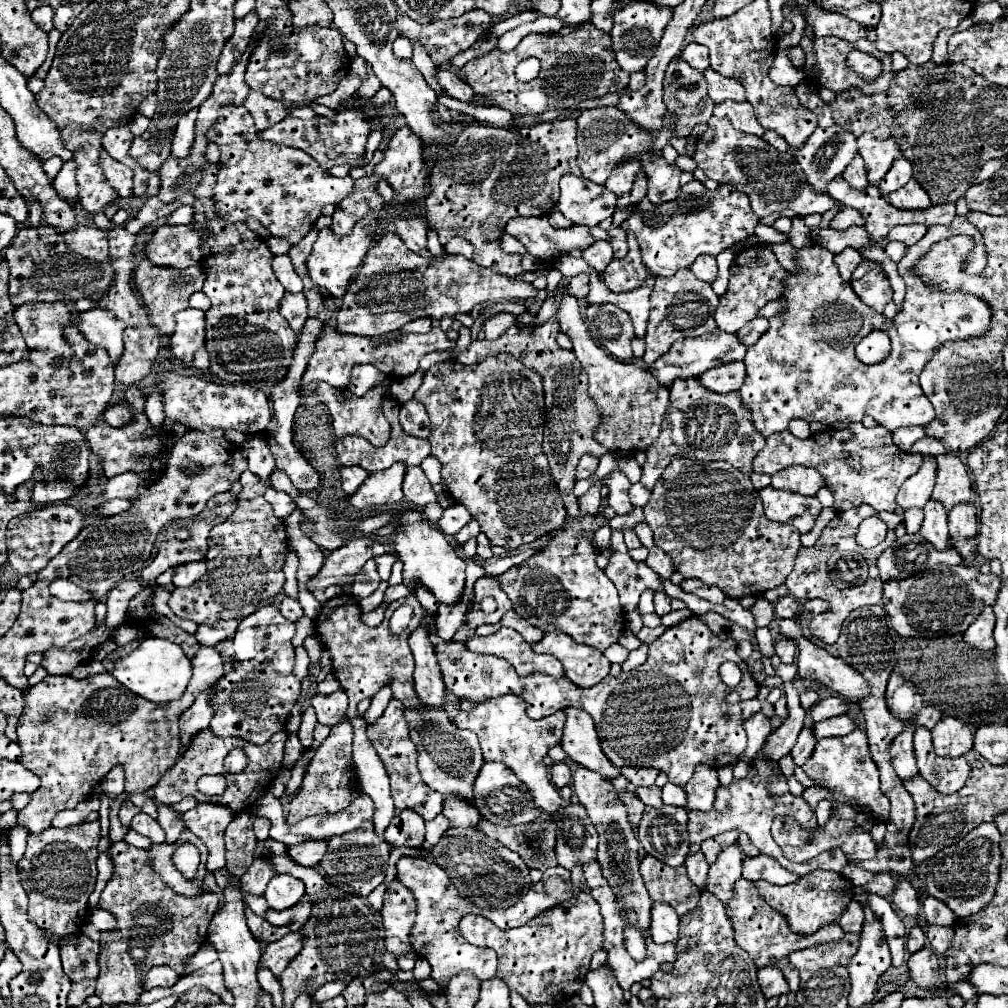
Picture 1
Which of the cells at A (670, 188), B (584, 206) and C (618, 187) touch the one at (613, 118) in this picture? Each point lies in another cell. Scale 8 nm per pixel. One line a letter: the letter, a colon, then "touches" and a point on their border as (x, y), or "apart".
A: touches (649, 152)
B: touches (590, 180)
C: touches (617, 164)

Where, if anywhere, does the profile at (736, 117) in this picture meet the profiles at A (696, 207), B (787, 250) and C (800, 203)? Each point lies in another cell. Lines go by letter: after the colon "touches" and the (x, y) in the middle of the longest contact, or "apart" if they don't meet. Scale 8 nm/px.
A: apart
B: apart
C: touches (734, 126)

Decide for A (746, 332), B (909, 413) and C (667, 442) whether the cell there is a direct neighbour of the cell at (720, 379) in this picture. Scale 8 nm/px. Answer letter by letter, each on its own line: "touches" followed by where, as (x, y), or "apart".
A: apart
B: touches (745, 374)
C: touches (715, 392)

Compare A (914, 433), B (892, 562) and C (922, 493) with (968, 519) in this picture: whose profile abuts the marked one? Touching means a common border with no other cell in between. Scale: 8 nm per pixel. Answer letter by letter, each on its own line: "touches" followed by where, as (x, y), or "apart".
A: apart
B: touches (958, 553)
C: apart

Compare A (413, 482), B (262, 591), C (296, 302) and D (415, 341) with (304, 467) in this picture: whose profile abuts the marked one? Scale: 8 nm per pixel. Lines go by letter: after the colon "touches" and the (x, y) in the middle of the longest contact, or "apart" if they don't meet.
A: apart
B: apart
C: touches (303, 326)
D: touches (311, 356)

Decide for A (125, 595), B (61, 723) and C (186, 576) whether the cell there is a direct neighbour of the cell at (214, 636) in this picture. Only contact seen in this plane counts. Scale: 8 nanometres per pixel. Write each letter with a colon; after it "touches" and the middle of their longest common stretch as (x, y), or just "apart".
A: apart
B: touches (207, 646)
C: apart

